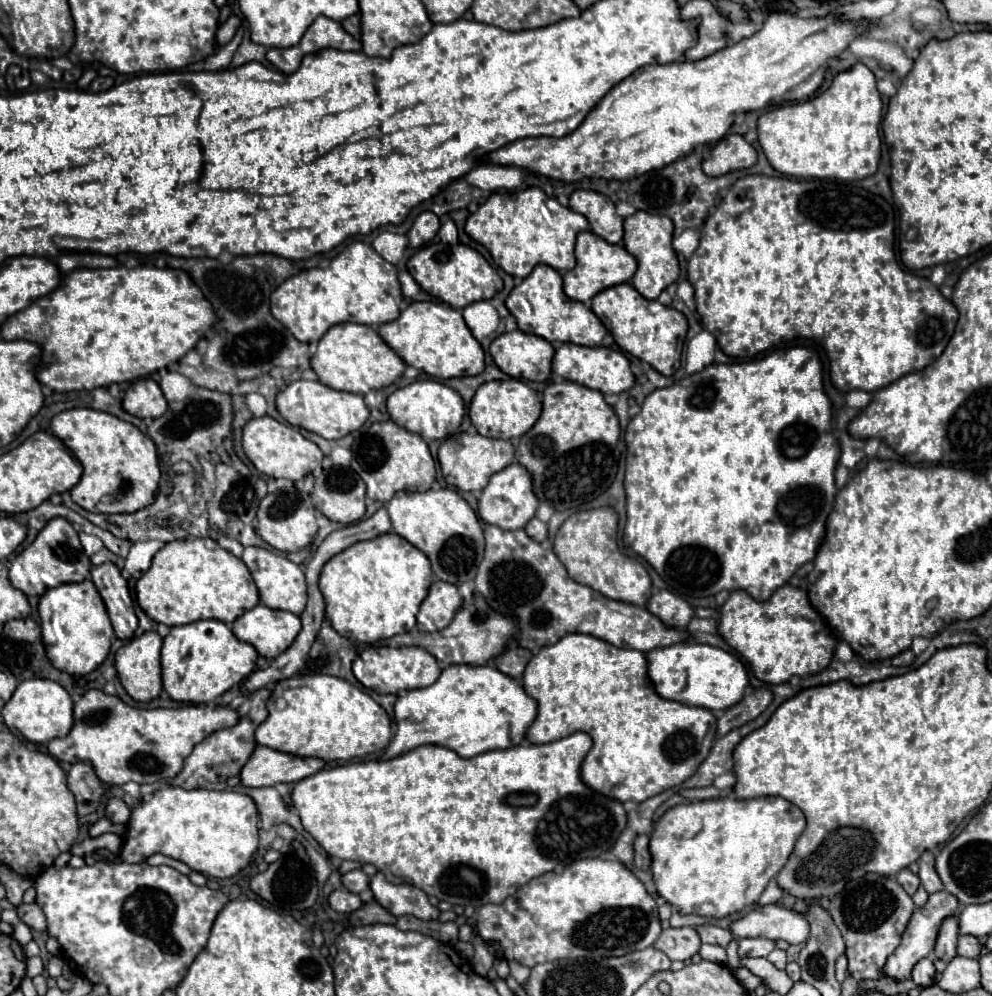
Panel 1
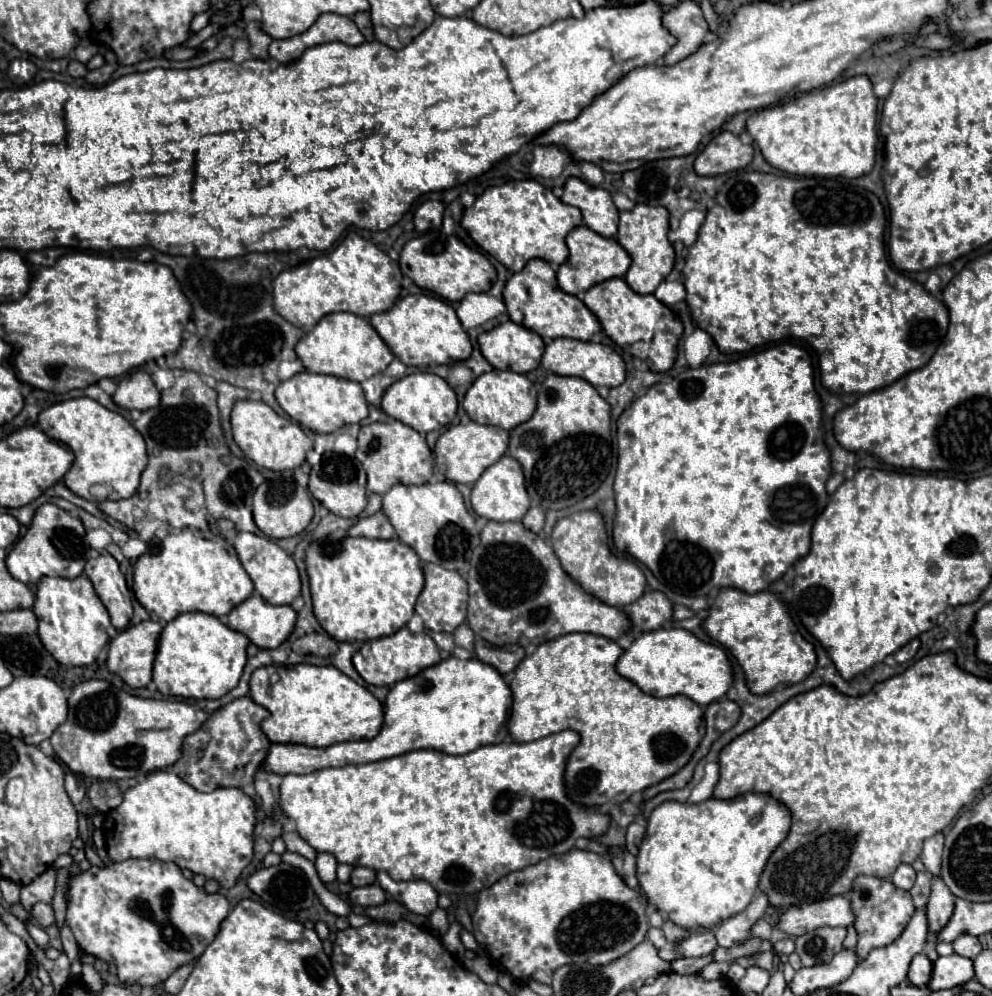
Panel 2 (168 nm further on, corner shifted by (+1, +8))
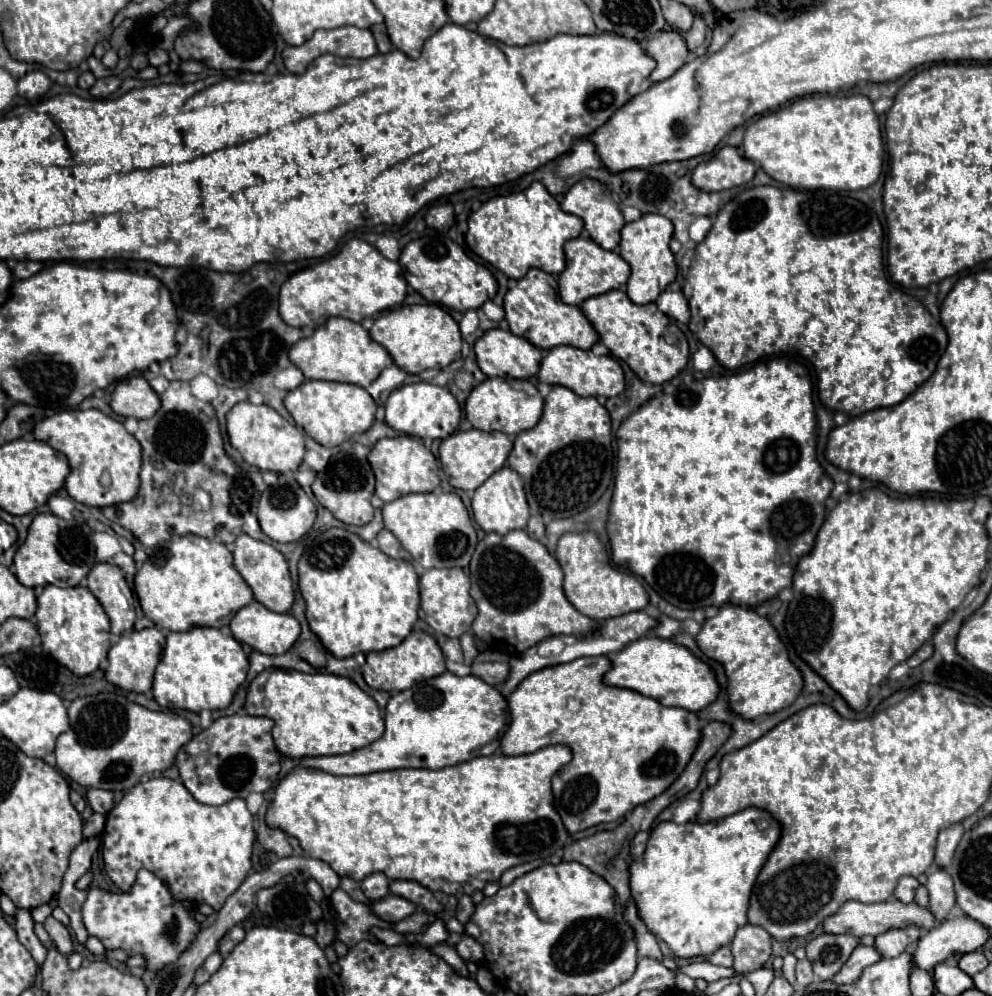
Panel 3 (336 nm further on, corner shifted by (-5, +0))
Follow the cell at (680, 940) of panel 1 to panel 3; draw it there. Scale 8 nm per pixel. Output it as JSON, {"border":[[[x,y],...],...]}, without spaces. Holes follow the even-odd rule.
{"border":[[[720,947],[720,951],[716,951],[716,953],[710,957],[710,963],[714,963],[714,965],[722,965],[722,967],[732,967],[734,959],[732,959],[732,951],[730,951],[730,947]]]}

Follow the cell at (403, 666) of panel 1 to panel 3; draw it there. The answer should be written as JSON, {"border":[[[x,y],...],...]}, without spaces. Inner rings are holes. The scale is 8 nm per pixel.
{"border":[[[412,631],[398,647],[384,649],[380,653],[366,653],[366,665],[362,667],[364,681],[382,691],[404,691],[418,681],[432,679],[446,671],[446,659],[436,639],[424,631]]]}

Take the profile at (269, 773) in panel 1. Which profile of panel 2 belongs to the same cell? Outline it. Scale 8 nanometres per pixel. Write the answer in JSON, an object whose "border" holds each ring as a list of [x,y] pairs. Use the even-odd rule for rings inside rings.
{"border":[[[448,657],[422,673],[396,683],[384,703],[384,727],[370,741],[346,741],[324,749],[306,745],[272,743],[262,769],[266,773],[312,773],[324,767],[342,767],[350,763],[370,763],[396,757],[414,749],[436,749],[448,755],[466,755],[476,747],[488,745],[508,721],[512,691],[502,673],[478,659],[460,661]]]}

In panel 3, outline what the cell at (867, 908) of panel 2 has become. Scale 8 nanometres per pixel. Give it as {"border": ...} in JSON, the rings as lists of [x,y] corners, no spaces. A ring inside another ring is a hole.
{"border":[[[908,927],[904,931],[886,931],[876,937],[876,949],[884,957],[898,957],[904,953],[912,943],[920,939],[920,929],[918,927]]]}

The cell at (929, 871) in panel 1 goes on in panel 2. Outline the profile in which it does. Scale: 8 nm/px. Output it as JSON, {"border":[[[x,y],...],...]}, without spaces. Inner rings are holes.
{"border":[[[938,833],[930,839],[924,841],[924,849],[920,855],[920,861],[924,863],[926,871],[934,877],[940,875],[940,857],[942,857],[942,847],[944,847],[944,835]]]}

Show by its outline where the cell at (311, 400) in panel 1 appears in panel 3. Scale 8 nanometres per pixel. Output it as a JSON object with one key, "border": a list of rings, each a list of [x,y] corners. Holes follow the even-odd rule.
{"border":[[[306,381],[294,391],[288,391],[284,405],[302,427],[322,447],[336,447],[348,441],[356,433],[364,433],[372,427],[376,415],[376,403],[370,393],[358,385],[332,383],[332,381]]]}

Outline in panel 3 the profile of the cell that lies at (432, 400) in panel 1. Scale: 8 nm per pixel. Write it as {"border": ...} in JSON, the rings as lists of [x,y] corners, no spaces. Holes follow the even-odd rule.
{"border":[[[426,381],[410,383],[394,389],[384,403],[384,411],[386,411],[386,423],[394,431],[420,439],[446,439],[458,429],[458,421],[460,421],[460,405],[454,399],[454,395],[448,389]]]}

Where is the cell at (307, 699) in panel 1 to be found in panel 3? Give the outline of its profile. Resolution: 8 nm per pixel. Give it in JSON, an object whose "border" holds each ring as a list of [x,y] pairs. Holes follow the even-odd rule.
{"border":[[[266,669],[252,679],[246,693],[244,709],[252,717],[264,715],[274,721],[272,737],[274,737],[276,749],[290,759],[352,753],[356,749],[370,745],[384,733],[384,717],[378,709],[378,703],[368,693],[364,693],[352,679],[330,675],[330,673],[310,675],[294,669]]]}

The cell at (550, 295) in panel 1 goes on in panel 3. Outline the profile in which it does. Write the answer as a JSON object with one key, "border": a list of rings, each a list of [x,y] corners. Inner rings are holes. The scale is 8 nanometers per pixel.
{"border":[[[530,269],[522,279],[518,279],[518,283],[504,297],[504,311],[510,331],[518,337],[524,337],[542,351],[548,351],[558,345],[590,349],[598,341],[594,327],[588,323],[580,307],[562,303],[558,297],[556,279],[540,269]]]}

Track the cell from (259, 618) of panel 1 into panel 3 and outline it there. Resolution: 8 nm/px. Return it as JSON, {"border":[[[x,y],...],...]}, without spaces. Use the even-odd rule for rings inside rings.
{"border":[[[256,601],[232,617],[230,629],[236,641],[266,655],[286,653],[300,635],[300,625],[290,613],[274,613]]]}

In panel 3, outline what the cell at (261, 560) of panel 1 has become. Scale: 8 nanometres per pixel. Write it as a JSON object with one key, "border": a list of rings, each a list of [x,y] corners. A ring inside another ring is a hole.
{"border":[[[242,533],[234,543],[234,567],[244,577],[244,581],[250,585],[254,599],[258,603],[262,603],[266,609],[276,611],[276,613],[290,611],[290,607],[294,603],[294,589],[292,589],[288,563],[278,549]]]}

